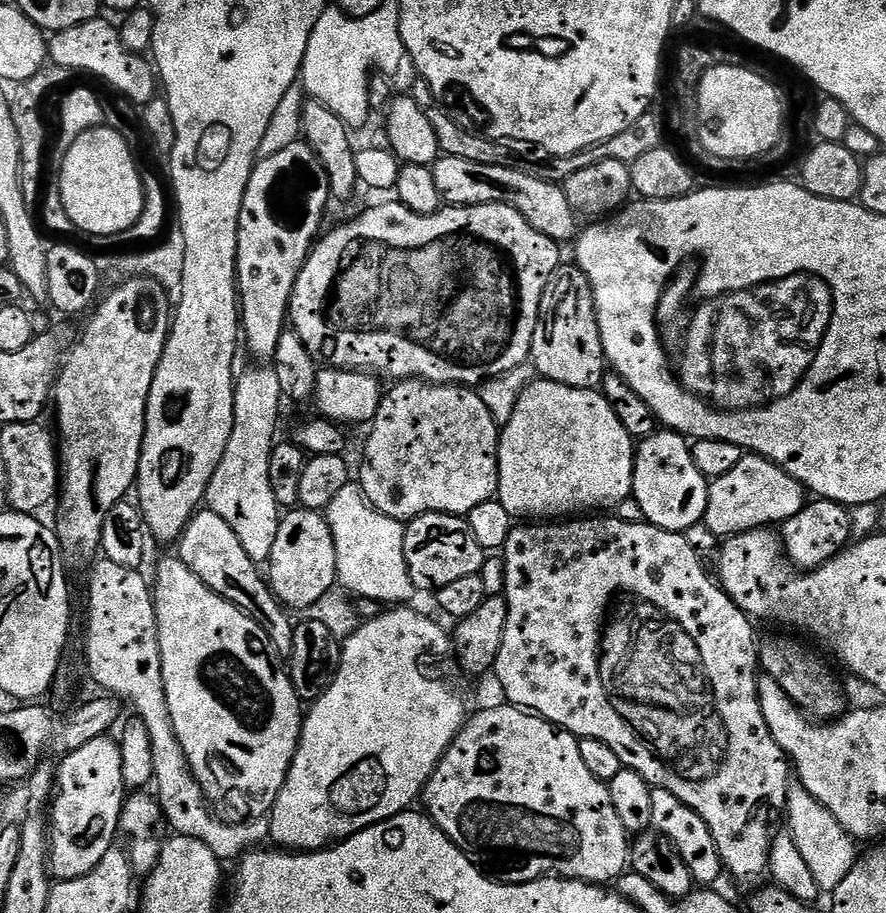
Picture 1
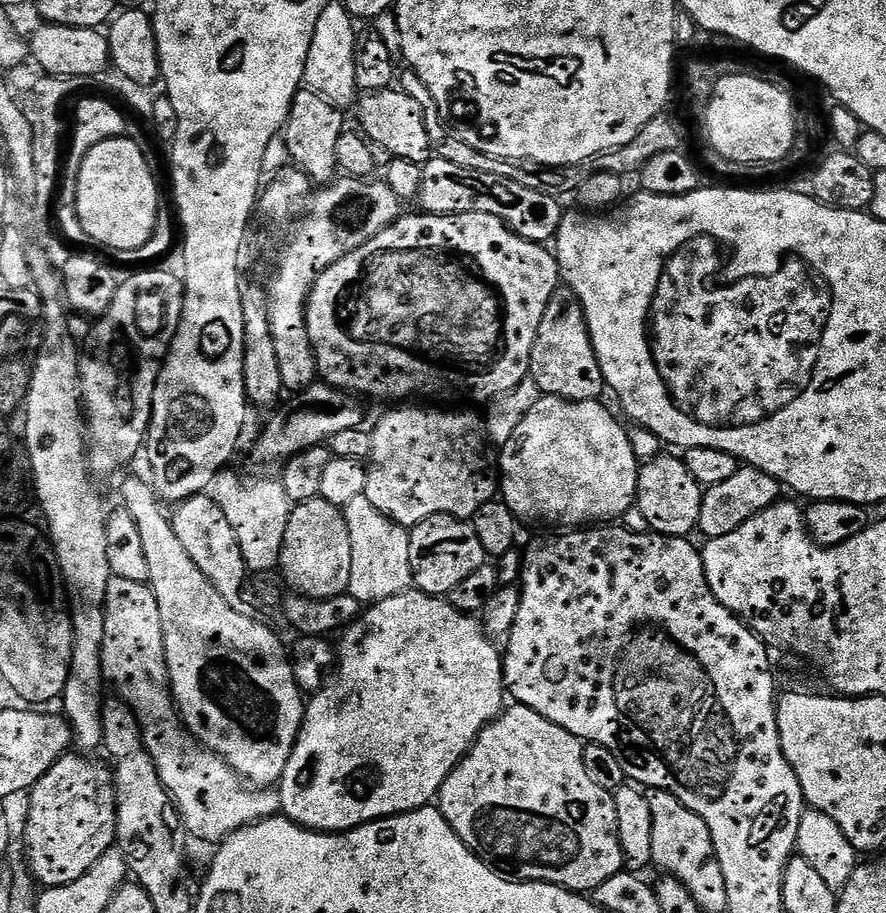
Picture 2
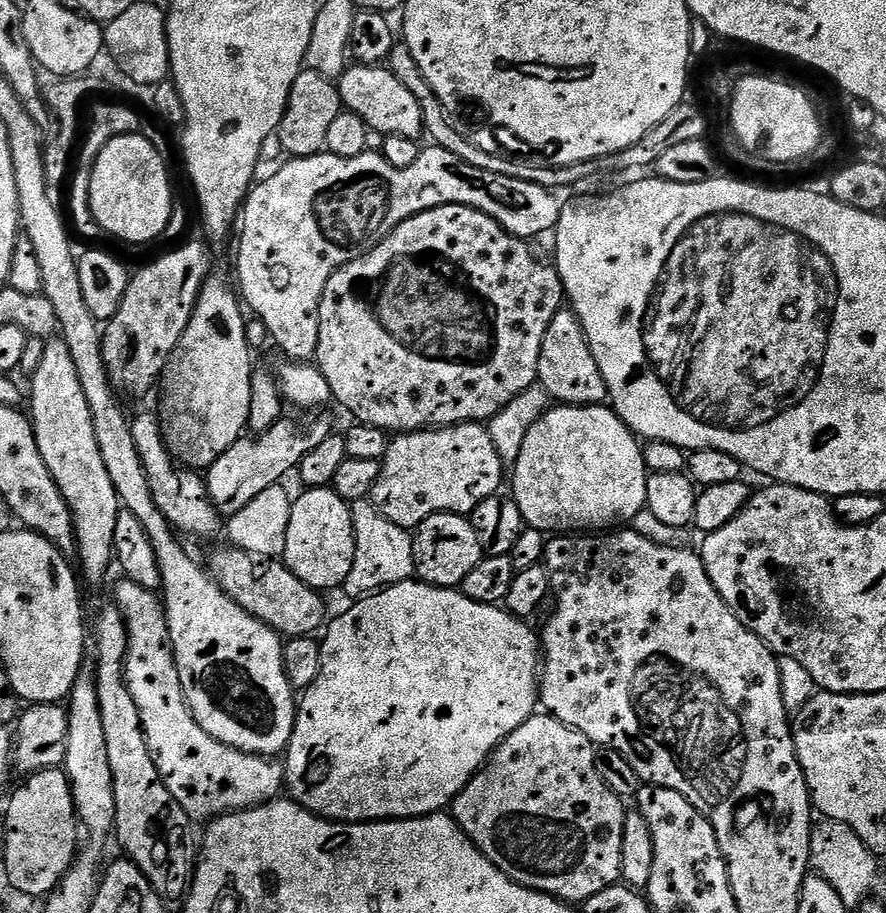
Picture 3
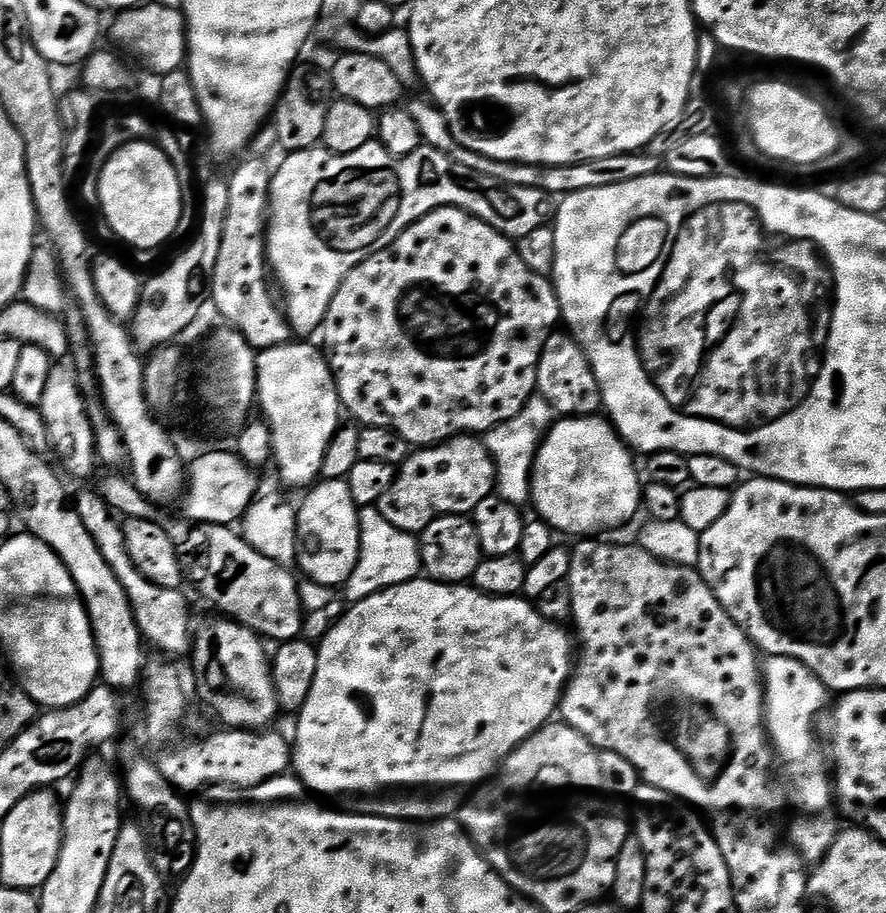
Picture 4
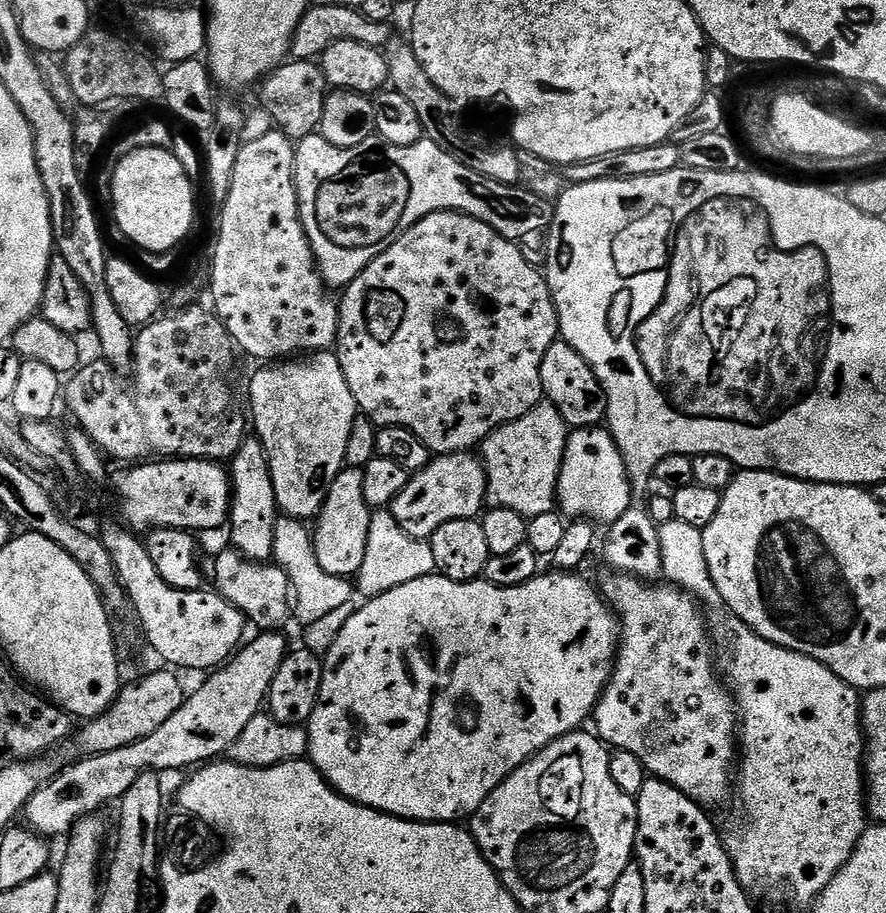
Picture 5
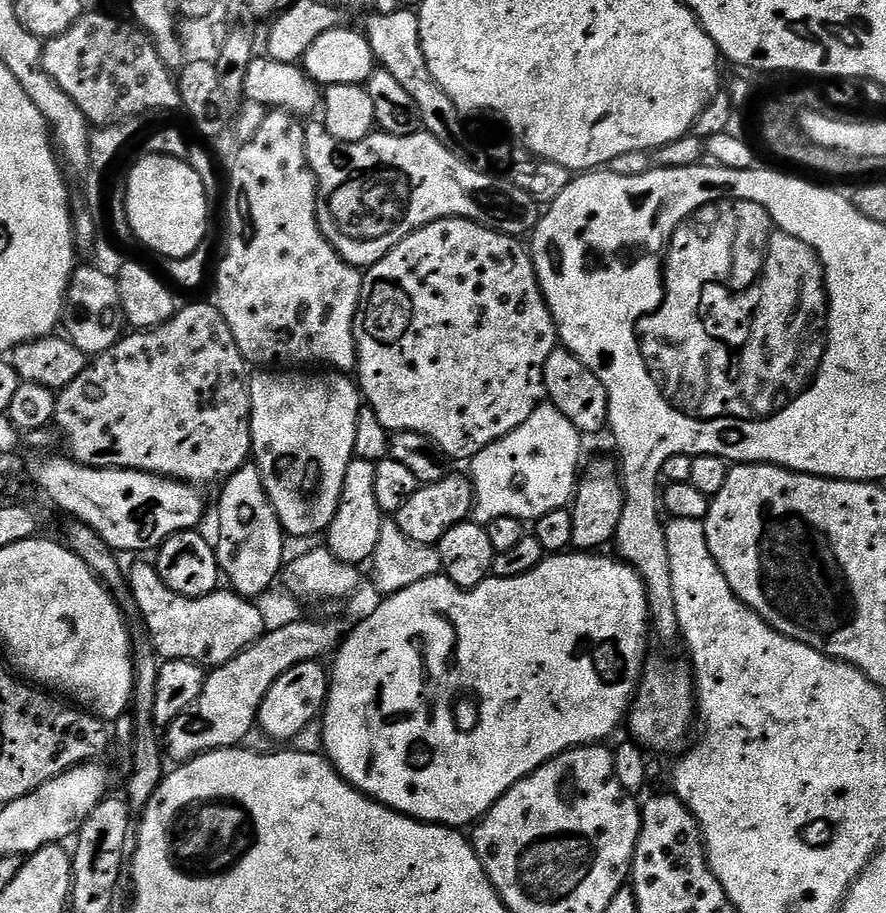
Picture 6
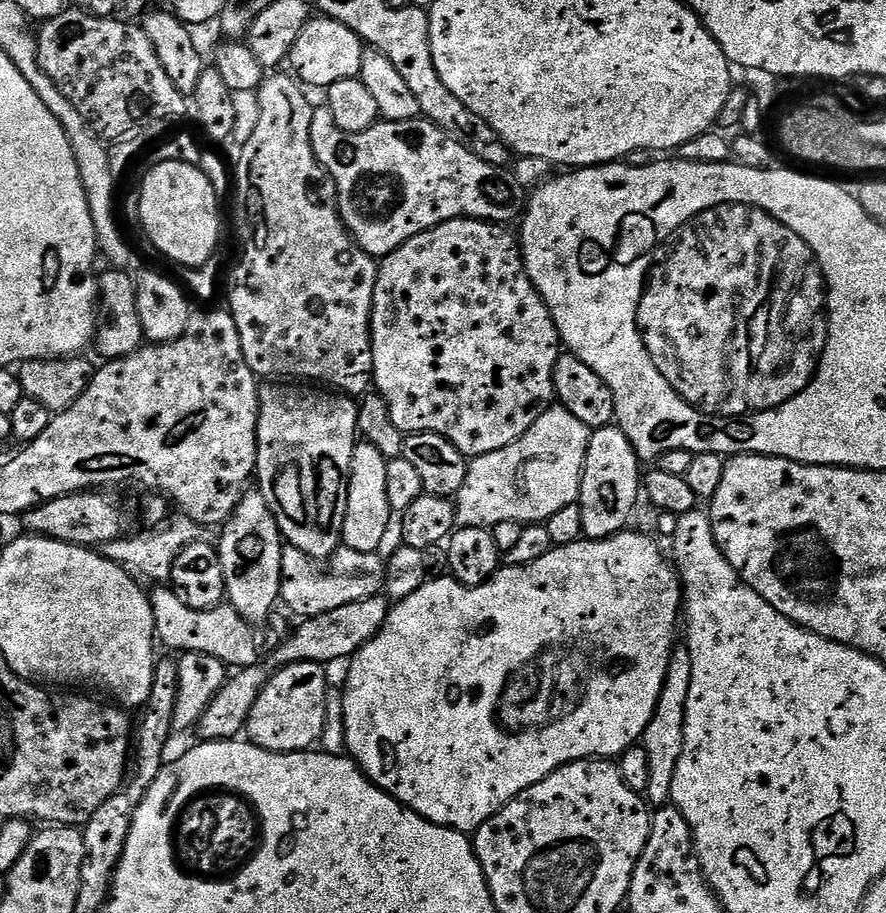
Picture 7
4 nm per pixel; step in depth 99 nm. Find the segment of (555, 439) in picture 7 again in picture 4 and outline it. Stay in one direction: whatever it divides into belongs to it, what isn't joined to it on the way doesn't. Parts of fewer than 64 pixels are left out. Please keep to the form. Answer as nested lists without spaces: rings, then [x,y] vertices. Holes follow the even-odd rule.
[[[539,394],[528,399],[526,406],[514,418],[494,426],[483,433],[482,439],[496,467],[495,491],[506,502],[524,506],[532,498],[532,467],[536,465],[536,455],[544,435],[551,430],[554,423],[554,413],[550,402]]]

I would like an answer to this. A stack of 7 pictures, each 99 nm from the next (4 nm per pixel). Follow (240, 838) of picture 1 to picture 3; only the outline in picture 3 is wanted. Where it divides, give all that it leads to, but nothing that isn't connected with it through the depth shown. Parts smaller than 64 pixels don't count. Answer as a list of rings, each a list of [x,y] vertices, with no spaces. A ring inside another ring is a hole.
[[[120,578],[116,584],[114,604],[119,608],[128,631],[124,681],[130,690],[130,698],[134,698],[134,706],[138,706],[138,718],[142,718],[142,730],[146,734],[150,758],[154,758],[154,766],[158,766],[158,774],[166,790],[174,794],[174,802],[178,802],[178,806],[186,810],[193,822],[211,822],[217,816],[225,816],[228,812],[257,808],[260,804],[277,799],[286,788],[286,768],[279,759],[234,750],[218,742],[218,738],[210,738],[210,734],[206,734],[206,730],[202,730],[202,726],[198,726],[198,722],[193,718],[178,678],[178,666],[172,653],[168,619],[164,617],[161,597],[151,588],[143,588],[133,580]]]

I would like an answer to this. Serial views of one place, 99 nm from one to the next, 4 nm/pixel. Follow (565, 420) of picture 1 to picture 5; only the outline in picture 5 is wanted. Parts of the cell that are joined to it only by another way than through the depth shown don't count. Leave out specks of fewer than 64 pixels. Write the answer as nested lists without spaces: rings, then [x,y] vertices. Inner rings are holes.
[[[597,426],[577,428],[569,435],[556,483],[556,502],[565,517],[611,526],[634,503],[632,491],[634,485],[611,432]]]

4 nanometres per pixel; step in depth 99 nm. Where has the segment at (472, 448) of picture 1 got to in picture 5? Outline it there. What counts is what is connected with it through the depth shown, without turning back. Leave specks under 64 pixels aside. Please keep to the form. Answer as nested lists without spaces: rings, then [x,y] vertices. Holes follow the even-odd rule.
[[[455,452],[449,456],[436,456],[429,459],[428,464],[420,472],[409,475],[408,484],[394,498],[390,506],[393,518],[406,530],[409,540],[427,541],[438,530],[438,526],[446,526],[446,522],[455,520],[474,520],[485,511],[488,499],[488,475],[484,472],[484,465],[475,455],[466,452]]]

